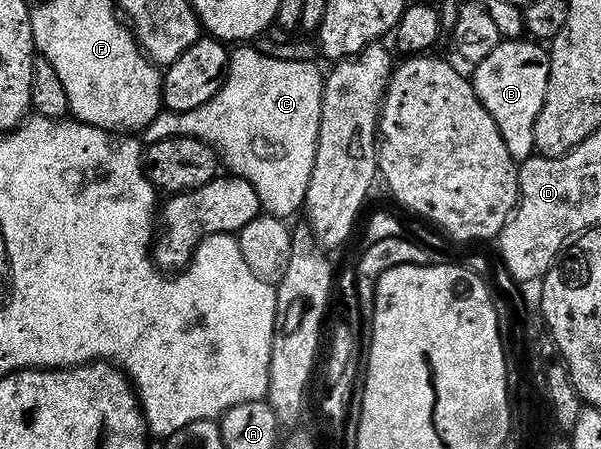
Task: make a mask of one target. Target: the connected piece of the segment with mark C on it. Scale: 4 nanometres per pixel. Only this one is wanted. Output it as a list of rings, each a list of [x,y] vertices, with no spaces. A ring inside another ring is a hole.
[[[239,49],[233,55],[233,70],[226,76],[224,85],[221,90],[217,92],[209,101],[205,101],[205,105],[201,105],[195,110],[191,110],[189,113],[179,113],[175,111],[163,110],[154,119],[154,121],[148,126],[143,135],[144,140],[148,144],[160,143],[161,141],[177,138],[192,138],[200,140],[207,144],[208,147],[218,149],[227,154],[227,163],[225,159],[225,167],[228,167],[230,174],[235,177],[242,176],[242,178],[248,179],[249,182],[255,186],[255,192],[259,194],[260,208],[268,216],[275,216],[276,219],[282,221],[289,220],[290,215],[295,215],[304,210],[307,202],[307,190],[309,189],[309,181],[313,177],[313,169],[317,165],[317,145],[319,144],[319,138],[321,137],[321,121],[323,120],[323,89],[325,86],[324,72],[319,72],[314,67],[314,62],[308,61],[306,63],[298,63],[292,59],[286,57],[280,57],[280,59],[270,59],[267,55],[258,55],[255,51],[243,51],[247,49]]]

